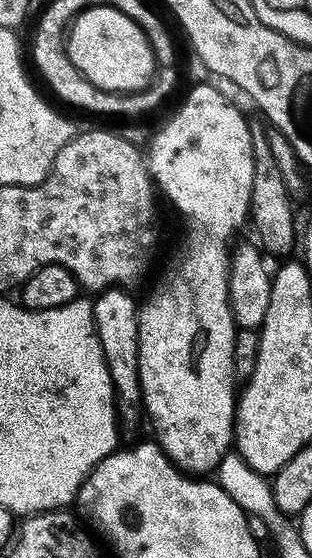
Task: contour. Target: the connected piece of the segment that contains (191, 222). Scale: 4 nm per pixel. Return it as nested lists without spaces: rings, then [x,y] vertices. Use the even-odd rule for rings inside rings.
[[[200,83],[184,100],[180,103],[180,108],[161,125],[156,131],[156,136],[152,139],[152,144],[149,145],[148,151],[146,147],[146,162],[148,164],[148,171],[152,175],[152,181],[156,185],[157,192],[161,196],[164,195],[166,198],[172,202],[172,207],[177,211],[178,214],[184,218],[184,248],[180,251],[180,256],[176,259],[176,267],[172,267],[164,276],[160,279],[160,284],[152,291],[152,299],[143,300],[142,306],[140,308],[140,388],[144,390],[144,410],[146,412],[147,418],[150,420],[152,418],[152,427],[156,430],[156,435],[154,435],[155,442],[160,444],[160,447],[168,454],[168,458],[180,468],[181,471],[193,476],[193,477],[204,477],[209,473],[207,471],[215,472],[220,466],[220,462],[224,459],[225,455],[229,454],[234,447],[234,428],[236,425],[236,401],[238,398],[238,376],[236,374],[236,366],[234,365],[234,341],[236,340],[236,332],[238,330],[236,322],[233,319],[232,307],[229,303],[228,294],[228,273],[229,273],[229,260],[230,260],[230,246],[228,247],[228,242],[236,235],[236,230],[239,229],[243,223],[250,215],[250,208],[252,206],[252,182],[254,181],[254,157],[252,156],[252,146],[250,145],[250,129],[248,128],[249,120],[244,119],[244,115],[219,91],[216,87],[211,87],[208,83]]]

